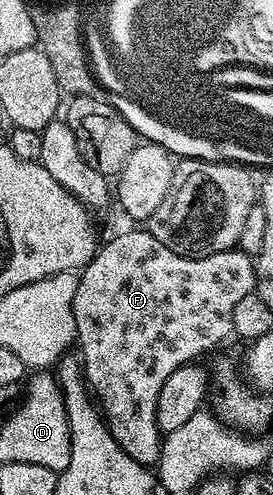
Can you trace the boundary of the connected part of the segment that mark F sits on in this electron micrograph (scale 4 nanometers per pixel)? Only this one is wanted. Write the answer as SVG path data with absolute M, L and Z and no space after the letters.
M147 230L141 232L121 232L114 240L109 240L98 247L97 252L91 258L91 262L80 269L77 278L77 289L75 290L75 302L73 303L73 313L75 314L75 330L77 331L76 347L81 347L79 351L79 360L83 365L83 375L86 385L91 389L100 411L104 413L105 424L109 427L109 432L119 442L119 446L135 462L146 466L156 465L161 456L161 442L163 433L159 430L157 419L155 418L155 406L159 402L159 390L163 390L163 382L171 378L171 374L179 366L196 361L197 356L211 348L217 348L224 342L228 336L234 335L233 323L231 322L231 313L242 298L247 298L247 294L255 291L257 283L257 269L255 267L254 257L240 250L230 250L227 252L216 252L210 256L184 256L175 254L175 250L167 250L159 238L155 238Z

